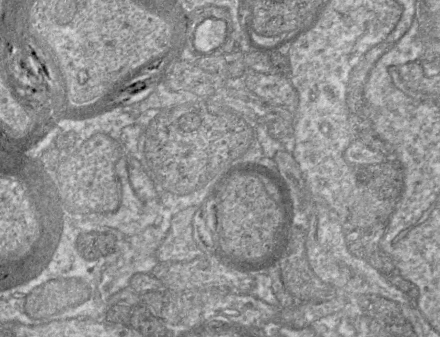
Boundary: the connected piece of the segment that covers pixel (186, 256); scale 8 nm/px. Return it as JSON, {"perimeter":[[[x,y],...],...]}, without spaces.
{"perimeter":[[[191,206],[172,218],[169,231],[156,251],[159,263],[189,262],[205,255],[193,237],[193,217],[196,211]]]}

